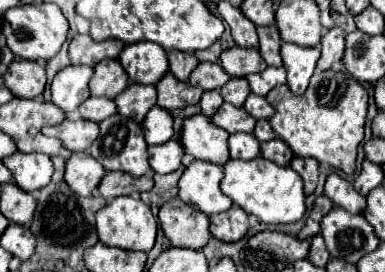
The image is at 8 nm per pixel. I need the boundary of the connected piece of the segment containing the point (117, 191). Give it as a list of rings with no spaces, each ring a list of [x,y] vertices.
[[[107,171],[99,183],[99,191],[107,201],[119,195],[133,195],[133,193],[143,193],[149,189],[153,189],[153,177],[149,173],[143,177],[133,177],[121,171]]]

